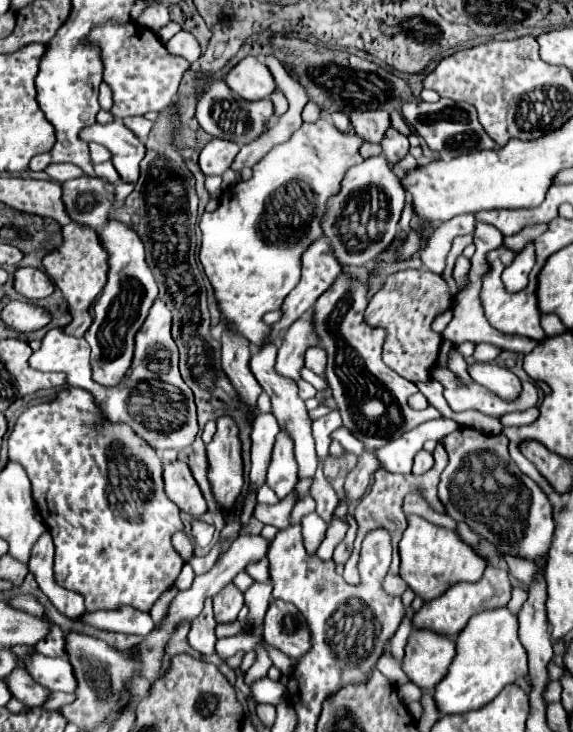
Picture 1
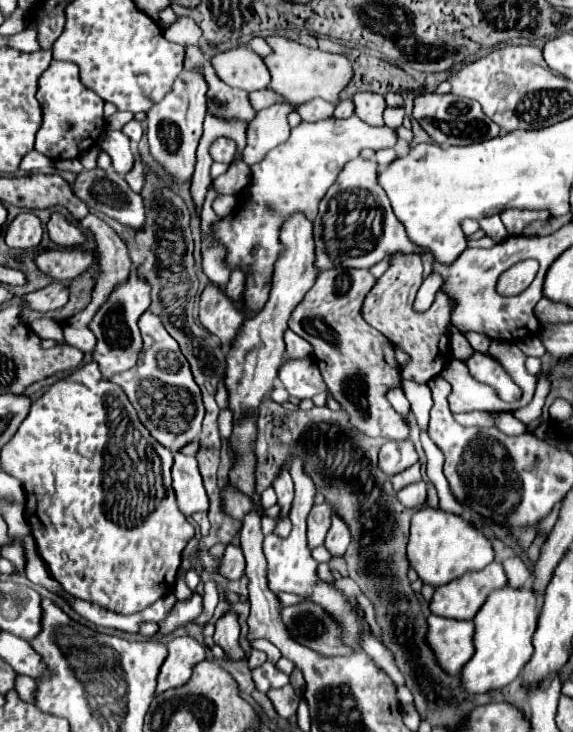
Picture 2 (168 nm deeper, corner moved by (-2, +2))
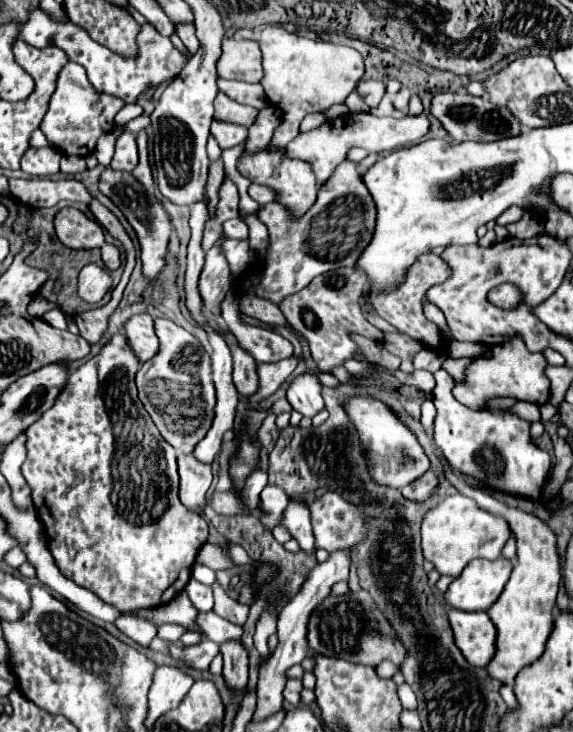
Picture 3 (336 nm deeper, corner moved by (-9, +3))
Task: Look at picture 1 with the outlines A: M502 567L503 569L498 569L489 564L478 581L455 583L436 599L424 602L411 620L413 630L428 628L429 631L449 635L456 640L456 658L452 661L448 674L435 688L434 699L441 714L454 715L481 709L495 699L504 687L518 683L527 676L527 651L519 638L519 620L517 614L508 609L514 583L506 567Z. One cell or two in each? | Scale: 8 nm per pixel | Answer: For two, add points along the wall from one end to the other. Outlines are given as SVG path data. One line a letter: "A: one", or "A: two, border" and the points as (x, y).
A: two, border (507, 606), (486, 608), (476, 613), (456, 638)

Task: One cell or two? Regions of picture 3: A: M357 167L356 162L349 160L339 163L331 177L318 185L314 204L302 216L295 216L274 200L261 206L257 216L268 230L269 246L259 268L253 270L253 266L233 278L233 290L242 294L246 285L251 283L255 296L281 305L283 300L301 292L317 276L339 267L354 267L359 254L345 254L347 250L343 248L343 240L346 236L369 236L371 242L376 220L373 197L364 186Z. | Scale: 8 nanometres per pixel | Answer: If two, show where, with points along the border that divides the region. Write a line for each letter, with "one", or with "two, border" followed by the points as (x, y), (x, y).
A: one

